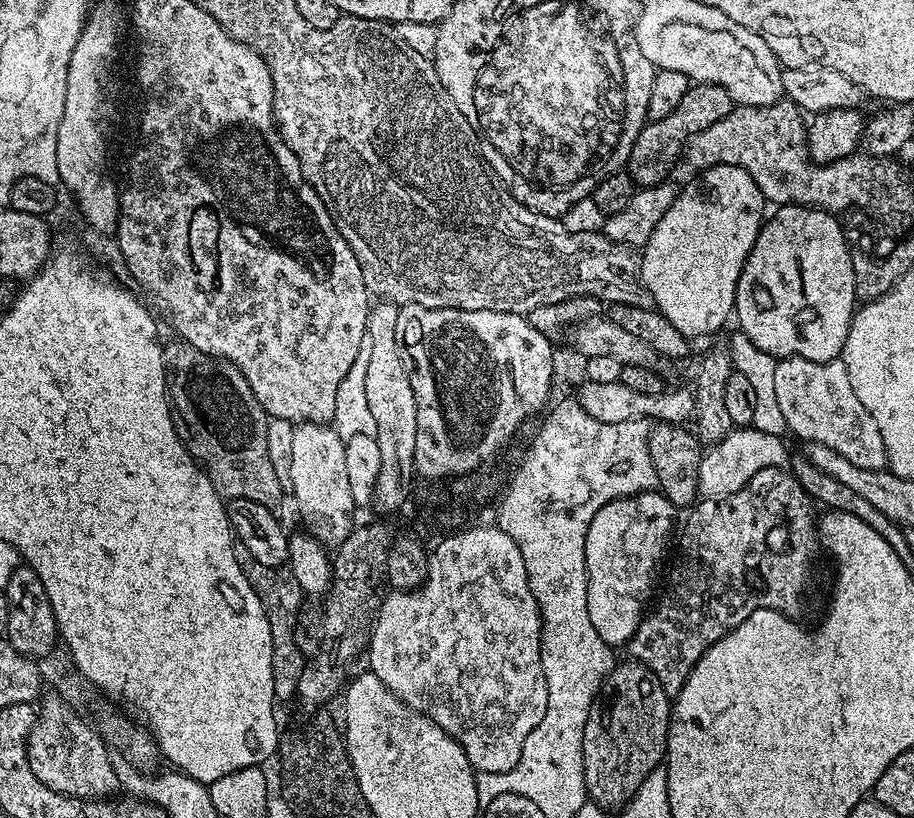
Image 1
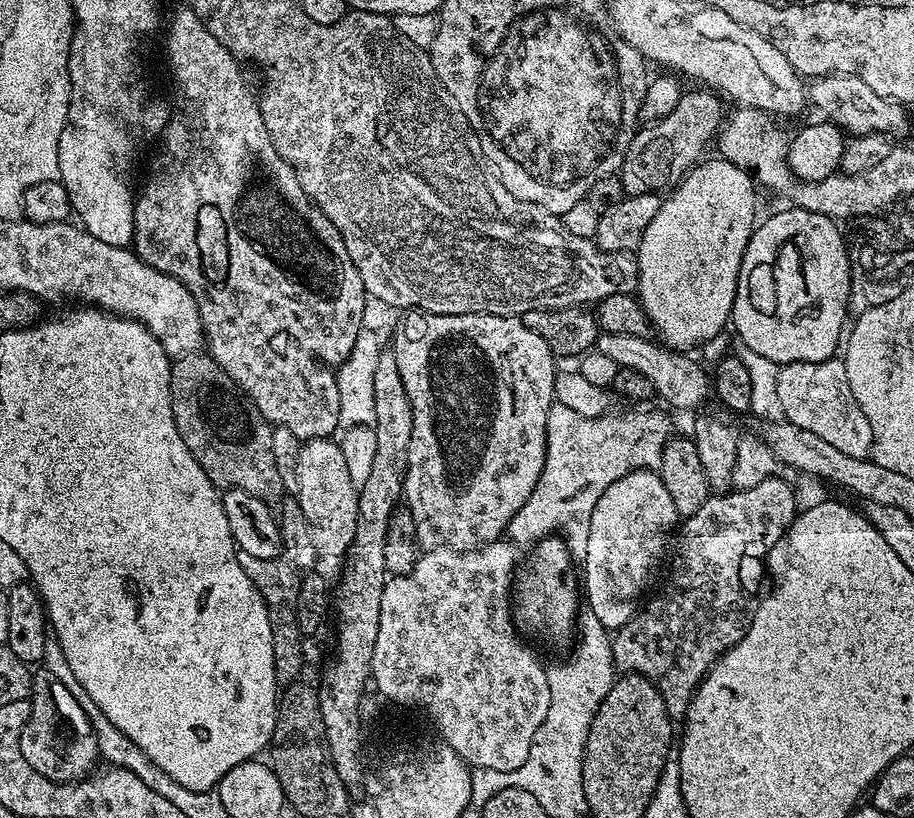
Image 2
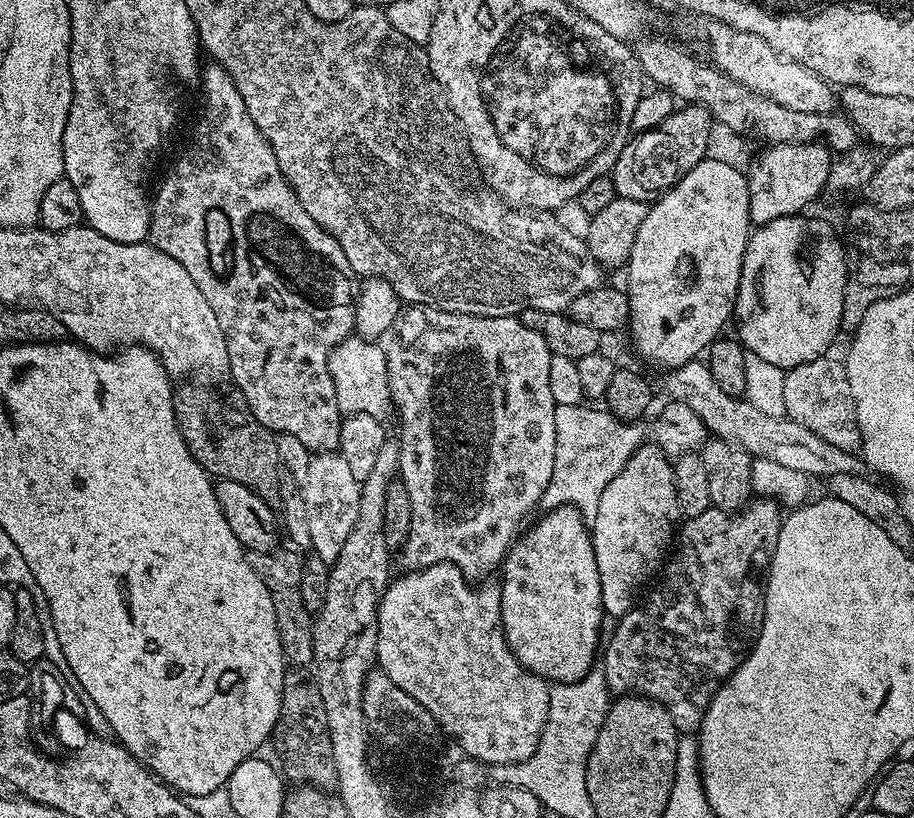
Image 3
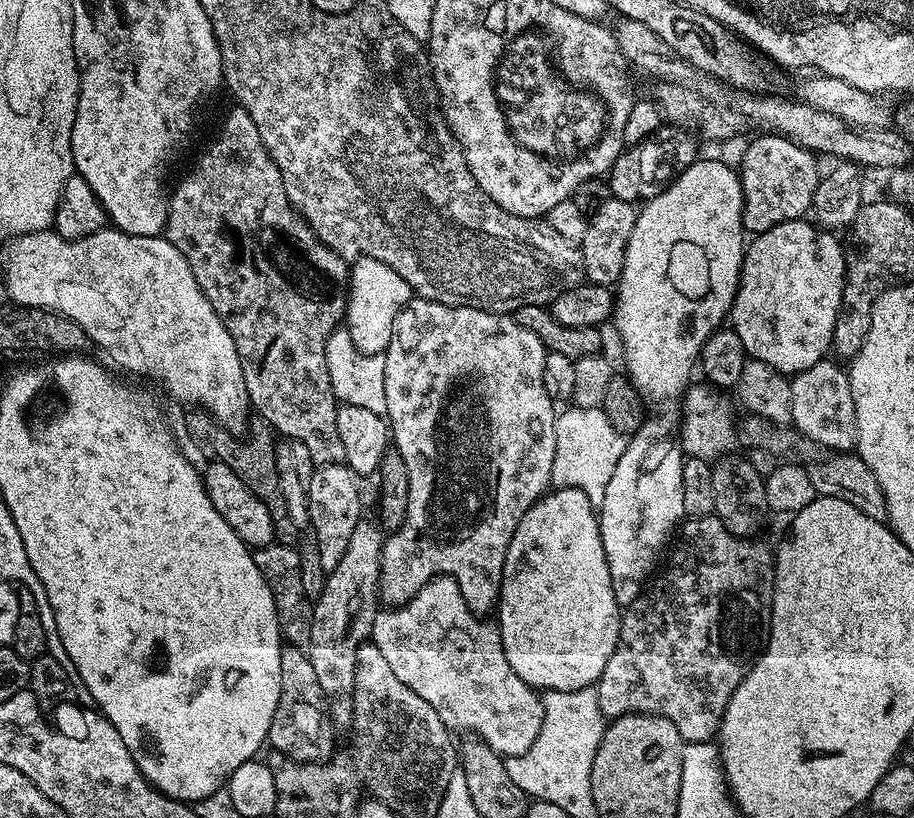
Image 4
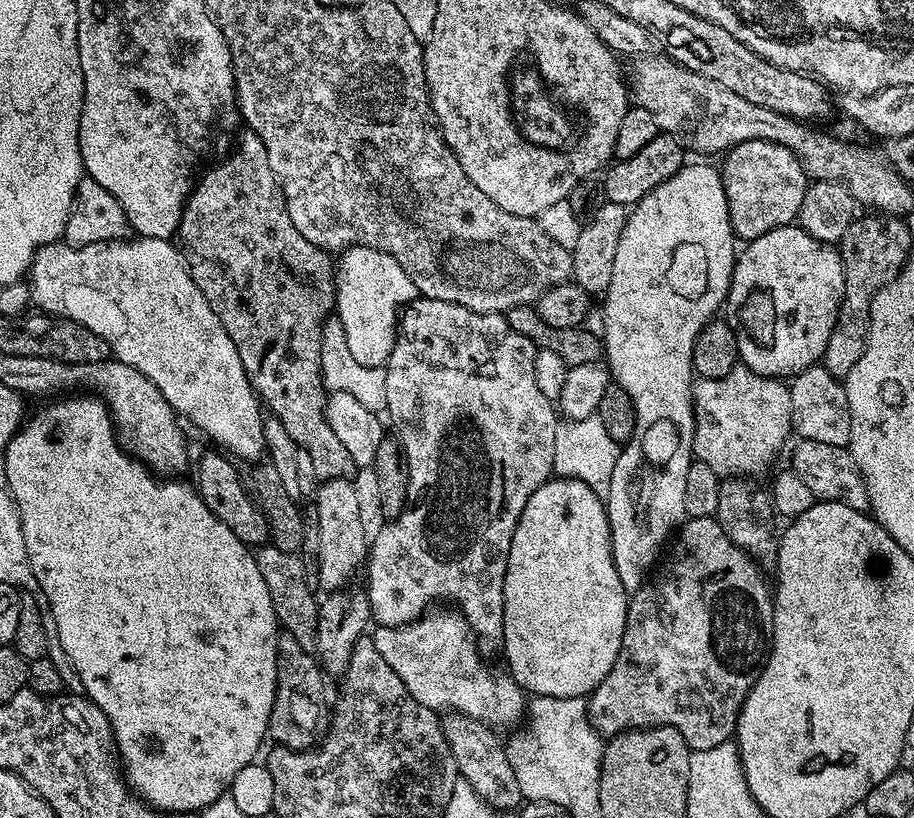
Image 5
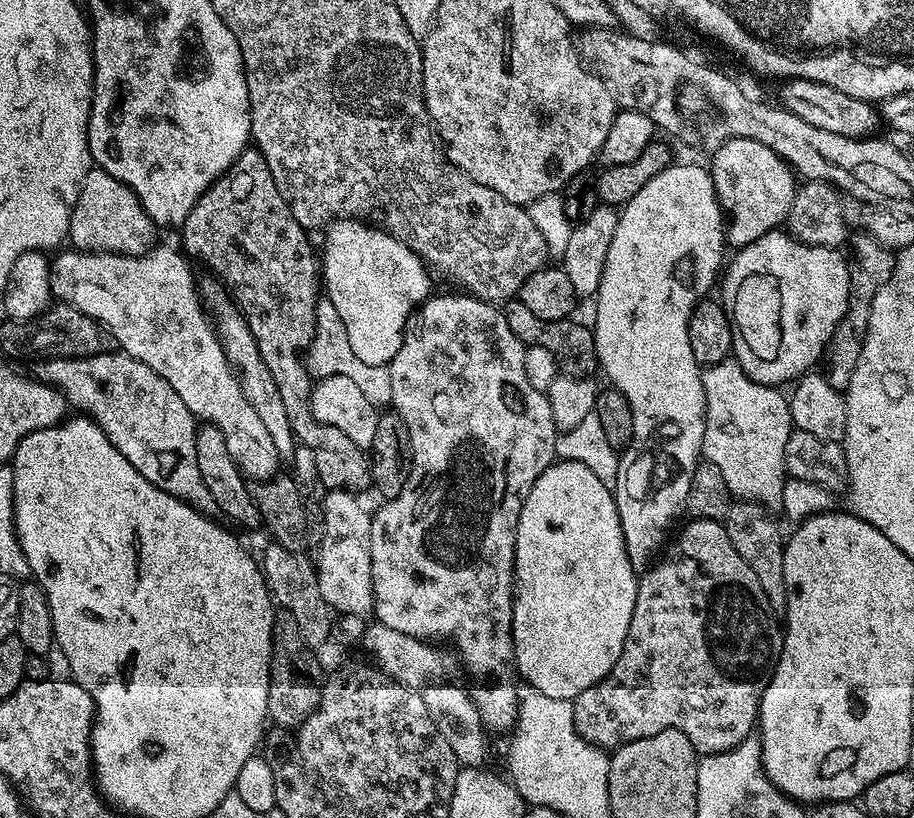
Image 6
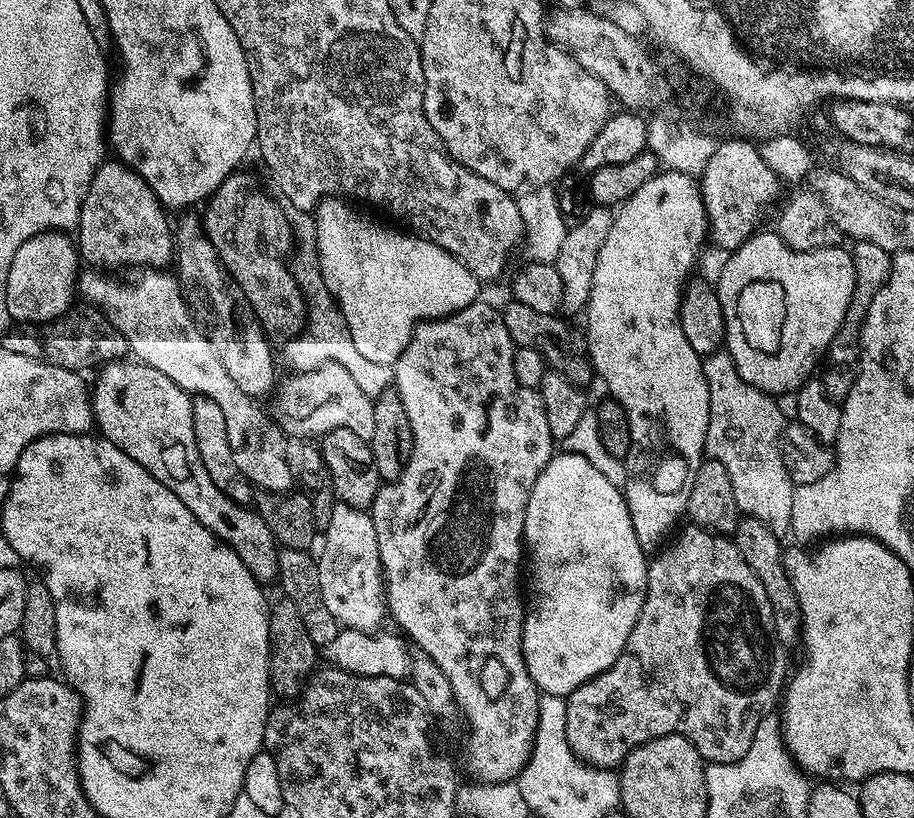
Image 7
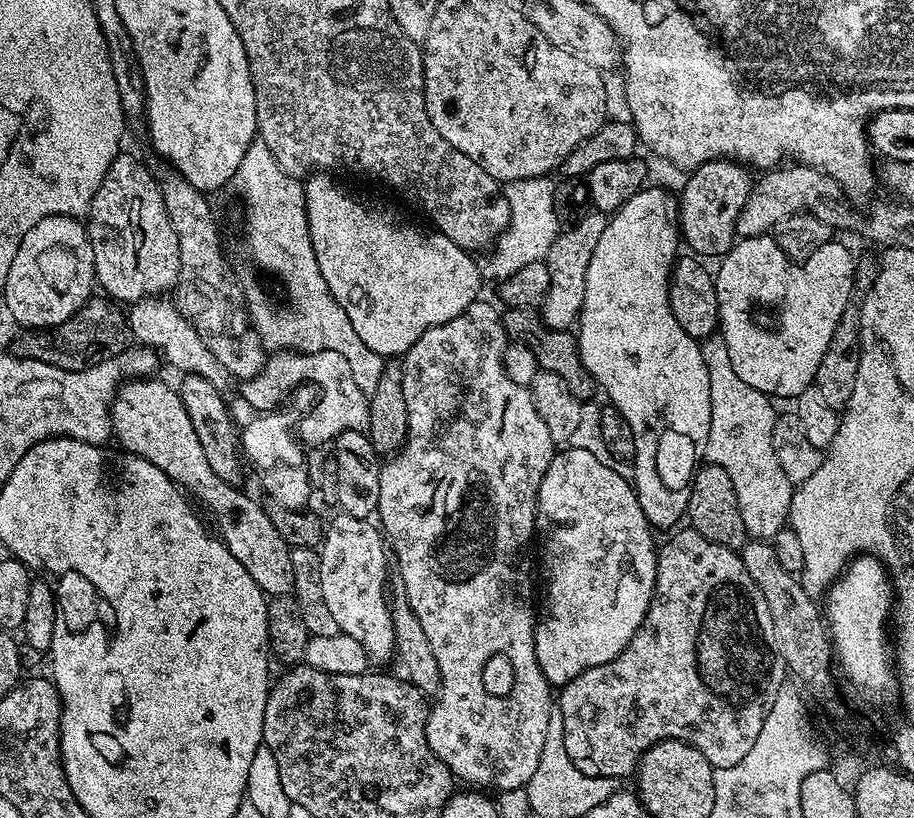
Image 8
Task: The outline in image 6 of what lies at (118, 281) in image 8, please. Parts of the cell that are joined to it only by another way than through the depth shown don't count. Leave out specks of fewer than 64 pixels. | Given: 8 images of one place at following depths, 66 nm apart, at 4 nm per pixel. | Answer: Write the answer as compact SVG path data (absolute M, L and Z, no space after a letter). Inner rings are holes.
M92 167L82 178L78 202L70 214L68 240L81 252L116 252L119 256L143 256L157 243L158 229L144 212L136 195L125 184L110 178L106 170Z

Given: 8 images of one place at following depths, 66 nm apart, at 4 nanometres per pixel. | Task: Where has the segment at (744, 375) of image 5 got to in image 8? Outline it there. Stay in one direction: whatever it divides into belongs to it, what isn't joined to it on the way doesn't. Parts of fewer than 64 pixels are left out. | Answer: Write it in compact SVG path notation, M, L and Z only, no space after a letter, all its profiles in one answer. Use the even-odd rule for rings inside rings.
M710 335L699 341L699 345L710 378L710 434L703 459L722 466L722 470L730 474L749 537L753 541L775 541L789 523L794 491L790 478L786 478L782 466L778 466L778 458L774 458L774 422L778 408L772 405L775 403L770 397L754 390L754 386L746 386L746 382L734 374L730 350L726 350L723 336Z

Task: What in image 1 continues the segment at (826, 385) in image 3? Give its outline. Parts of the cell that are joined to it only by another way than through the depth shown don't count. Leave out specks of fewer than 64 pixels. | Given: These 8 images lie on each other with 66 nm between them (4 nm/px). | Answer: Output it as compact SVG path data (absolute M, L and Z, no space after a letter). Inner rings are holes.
M797 356L777 359L774 370L774 391L778 397L778 407L786 417L788 432L791 435L801 436L808 444L828 446L830 450L842 454L842 458L854 462L854 466L862 466L866 470L878 470L887 465L888 451L882 442L882 430L878 430L878 422L870 418L870 410L866 410L866 406L858 402L858 394L850 390L850 374L846 374L843 359L832 360L829 364L810 362L806 358Z

